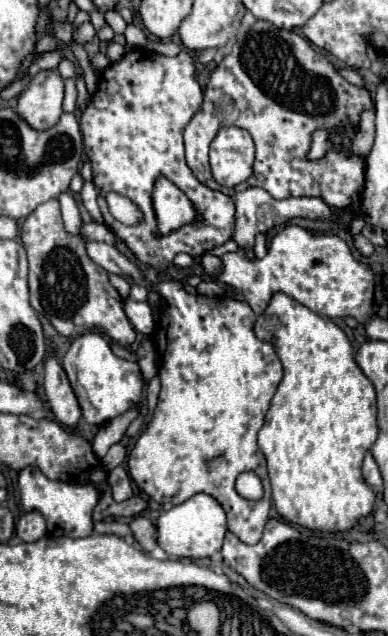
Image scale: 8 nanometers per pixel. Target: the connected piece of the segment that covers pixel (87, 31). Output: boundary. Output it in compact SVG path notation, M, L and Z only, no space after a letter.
M86 22L80 25L76 31L74 31L73 37L81 44L85 44L90 41L96 35L96 30L94 29L91 22Z

